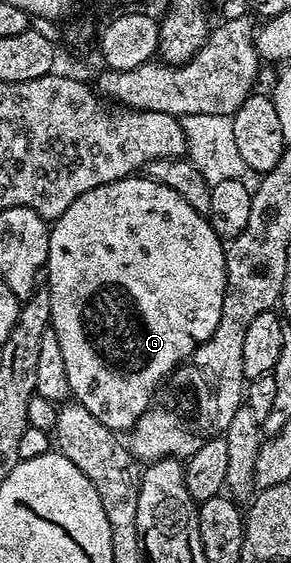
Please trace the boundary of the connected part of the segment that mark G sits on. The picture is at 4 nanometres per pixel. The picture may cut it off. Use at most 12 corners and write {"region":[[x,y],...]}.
{"region":[[146,175],[50,226],[71,397],[125,431],[217,331],[224,242]]}

